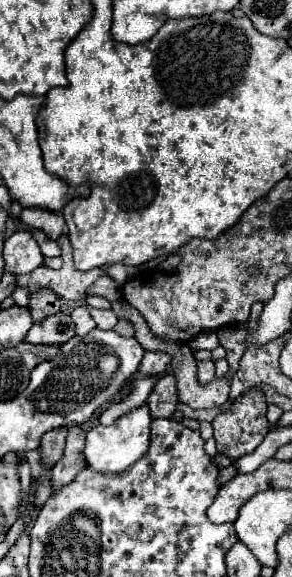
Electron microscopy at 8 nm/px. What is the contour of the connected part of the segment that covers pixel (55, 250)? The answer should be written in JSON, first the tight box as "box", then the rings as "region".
{"box":[35,234,61,256],"region":[[[37,234],[35,236],[39,240],[39,246],[41,246],[41,252],[45,256],[61,256],[61,248],[57,242],[43,242],[43,234]]]}

